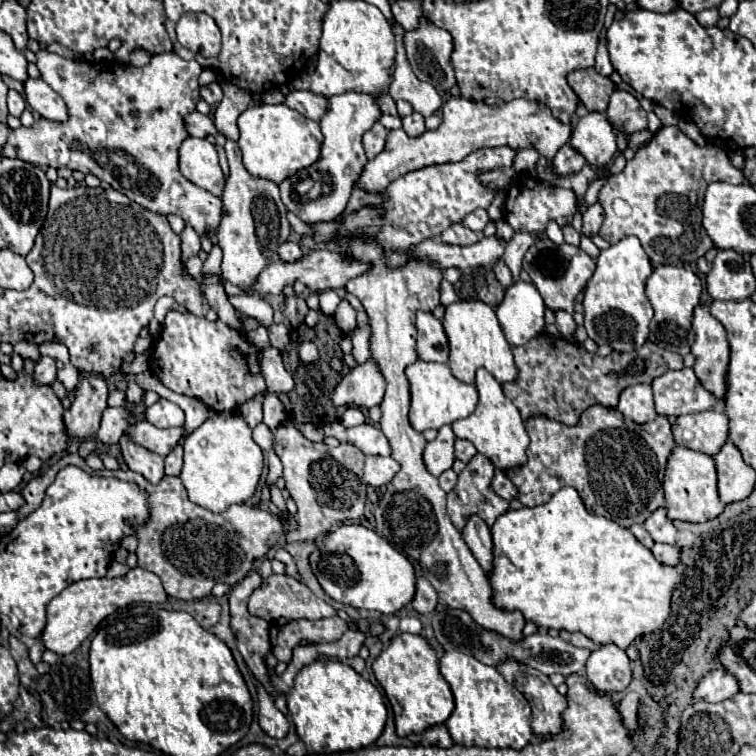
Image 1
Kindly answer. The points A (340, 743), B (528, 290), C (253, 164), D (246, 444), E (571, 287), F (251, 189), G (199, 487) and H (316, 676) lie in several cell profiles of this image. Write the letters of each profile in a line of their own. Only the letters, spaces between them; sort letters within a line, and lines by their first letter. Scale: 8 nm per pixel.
A H
B
C
D G
E
F

